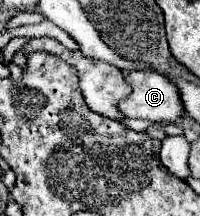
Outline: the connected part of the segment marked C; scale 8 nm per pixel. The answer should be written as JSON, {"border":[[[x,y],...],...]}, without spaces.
{"border":[[[131,71],[125,75],[131,93],[119,101],[119,111],[127,117],[139,117],[157,123],[169,123],[183,115],[177,87],[153,71]]]}

